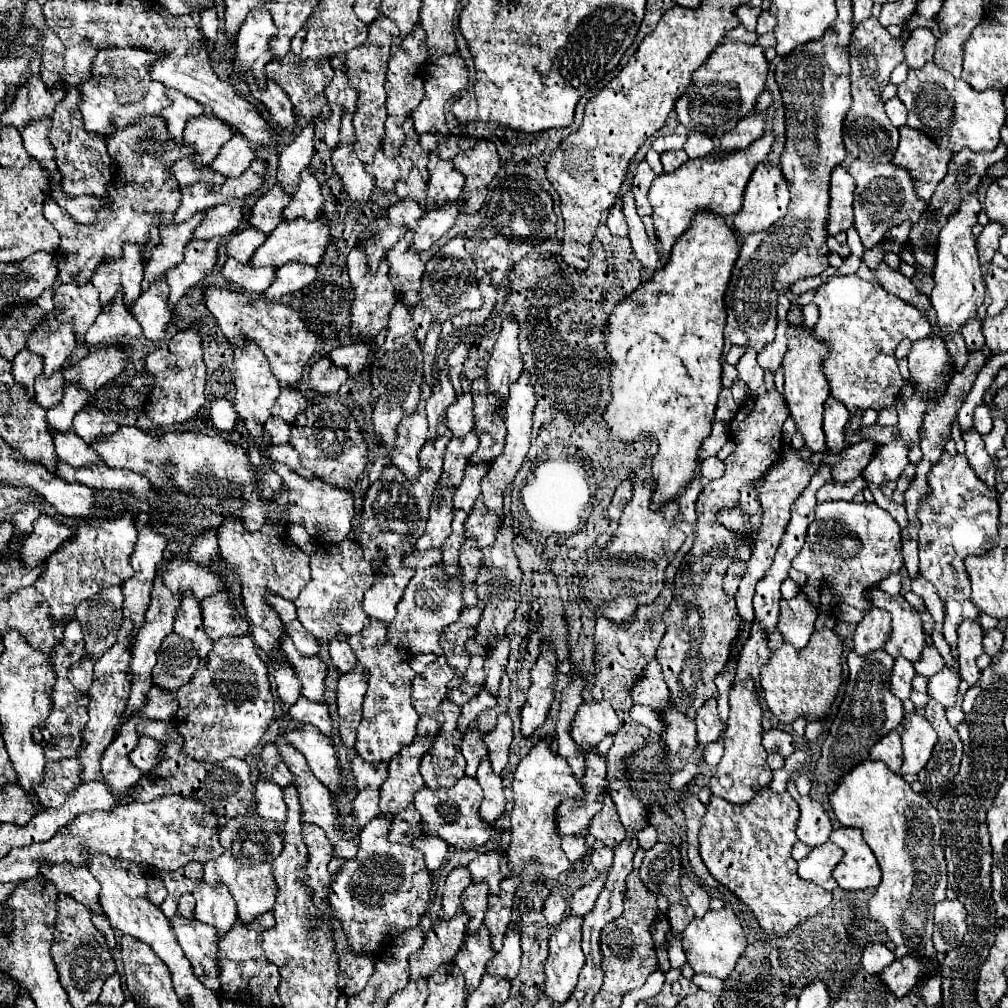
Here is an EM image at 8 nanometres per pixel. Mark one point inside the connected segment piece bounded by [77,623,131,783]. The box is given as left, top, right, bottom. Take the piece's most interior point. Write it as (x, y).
(109, 687)

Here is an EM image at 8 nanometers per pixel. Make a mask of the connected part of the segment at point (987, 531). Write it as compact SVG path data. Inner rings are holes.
M941 455L939 463L929 475L931 495L921 503L919 511L919 573L937 587L937 593L945 605L943 635L949 645L957 643L957 629L965 617L977 619L979 609L971 601L969 575L965 571L963 559L967 555L983 555L997 543L997 491L991 491L983 481L975 477L967 459L963 455L949 457ZM923 507L927 507L923 511ZM971 609L971 615L969 611Z

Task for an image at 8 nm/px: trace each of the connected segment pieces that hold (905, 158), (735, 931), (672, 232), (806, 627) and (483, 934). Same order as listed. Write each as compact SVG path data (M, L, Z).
M901 127L901 141L893 155L893 165L905 169L915 185L915 193L919 199L929 199L937 187L937 183L943 179L943 173L947 171L947 163L951 161L949 151L939 151L927 135L919 135L919 131L911 127Z
M731 907L709 911L703 919L693 919L685 929L685 955L695 973L707 973L725 981L747 947L745 931Z
M765 131L765 135L757 141L753 141L745 149L737 149L731 153L719 155L719 149L715 149L707 157L689 159L679 171L663 173L655 177L651 189L649 189L649 203L653 207L653 223L657 229L659 239L659 251L661 251L661 265L667 261L675 241L691 227L691 221L697 213L709 211L719 217L733 217L741 211L741 199L743 191L759 163L767 161L767 155L775 143L775 133Z
M797 593L793 599L781 599L781 613L779 613L779 633L783 635L785 643L791 643L797 651L803 649L813 635L815 625L815 609L807 603L803 593Z
M481 927L475 935L465 937L465 943L461 945L453 963L459 967L459 971L465 977L465 991L467 993L475 991L475 987L479 985L479 981L485 973L483 967L487 965L487 961L493 955L495 955L495 951L491 949L487 927Z

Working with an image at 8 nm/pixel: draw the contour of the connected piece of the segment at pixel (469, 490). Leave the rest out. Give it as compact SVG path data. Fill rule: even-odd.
M479 463L479 467L467 467L465 469L465 475L463 475L463 481L461 481L461 487L455 491L455 497L453 497L453 507L455 509L463 509L465 513L469 513L477 501L477 497L481 495L479 491L479 481L483 479L483 475L487 473L487 467L485 463Z

